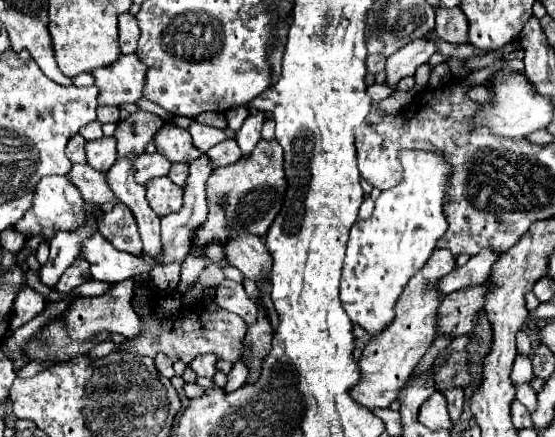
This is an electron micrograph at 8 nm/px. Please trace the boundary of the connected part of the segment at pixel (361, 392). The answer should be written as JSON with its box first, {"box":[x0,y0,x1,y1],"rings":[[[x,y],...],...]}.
{"box":[351,250,455,410],"rings":[[[435,250],[429,258],[423,272],[419,272],[411,282],[407,284],[407,290],[403,292],[403,298],[395,306],[395,322],[387,326],[379,338],[371,338],[367,348],[363,350],[363,356],[359,360],[361,366],[361,380],[351,390],[353,398],[359,404],[367,404],[369,410],[373,408],[389,408],[393,400],[399,398],[399,390],[409,380],[413,368],[423,358],[423,354],[429,350],[437,336],[437,318],[439,318],[439,280],[447,276],[455,268],[455,256],[449,250]]]}

